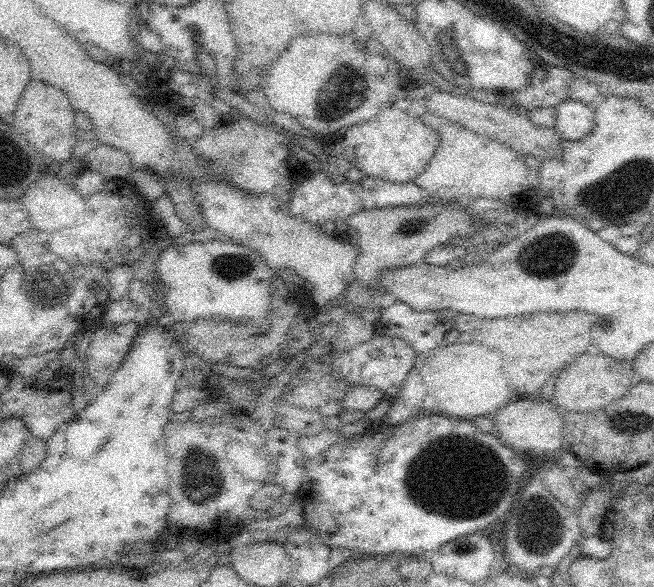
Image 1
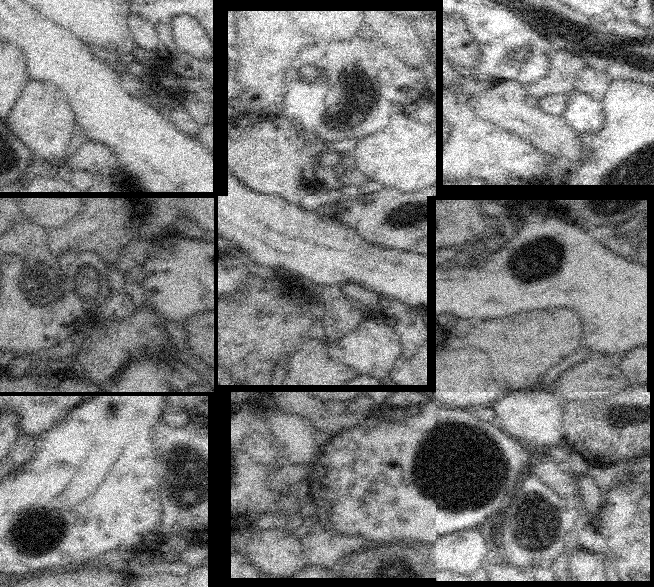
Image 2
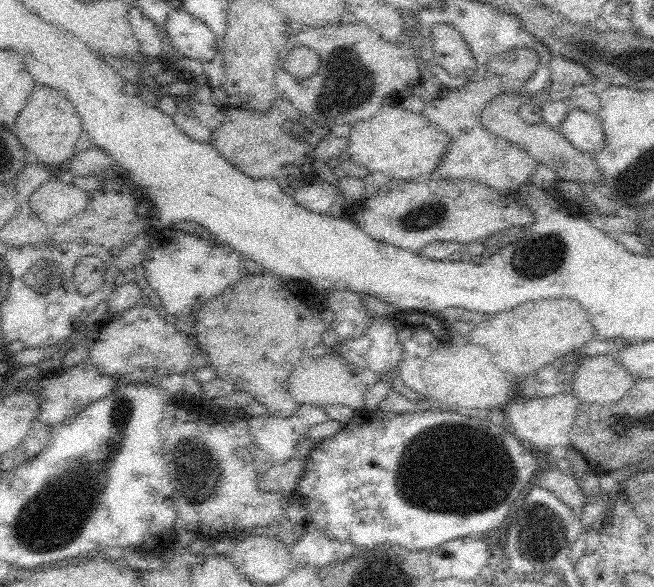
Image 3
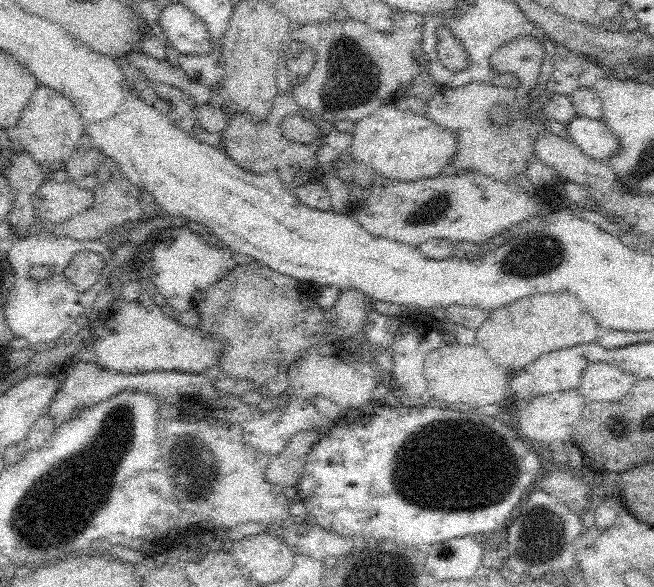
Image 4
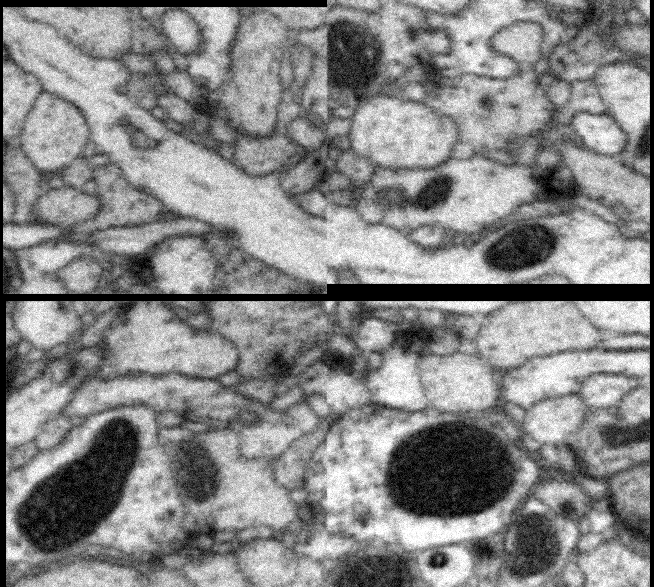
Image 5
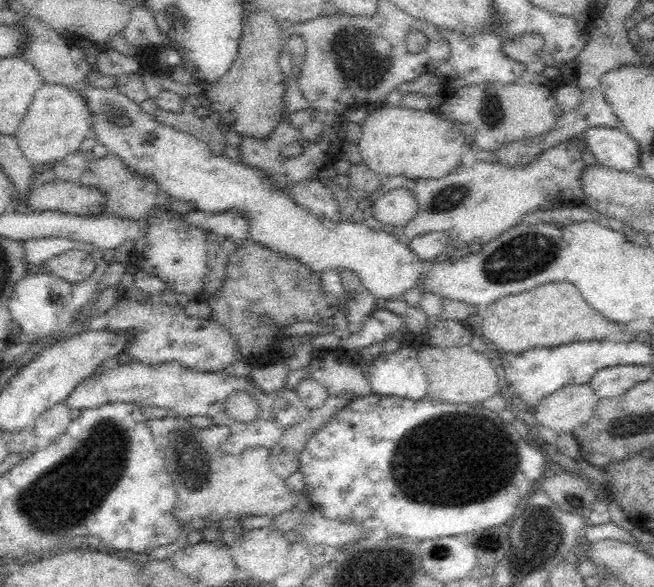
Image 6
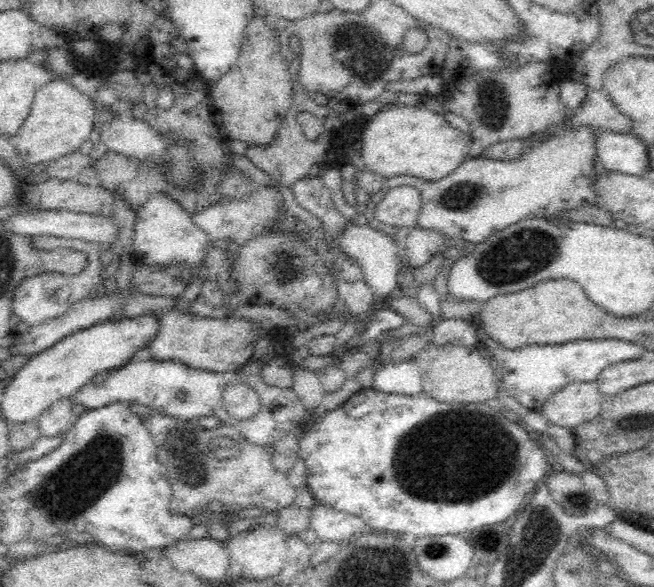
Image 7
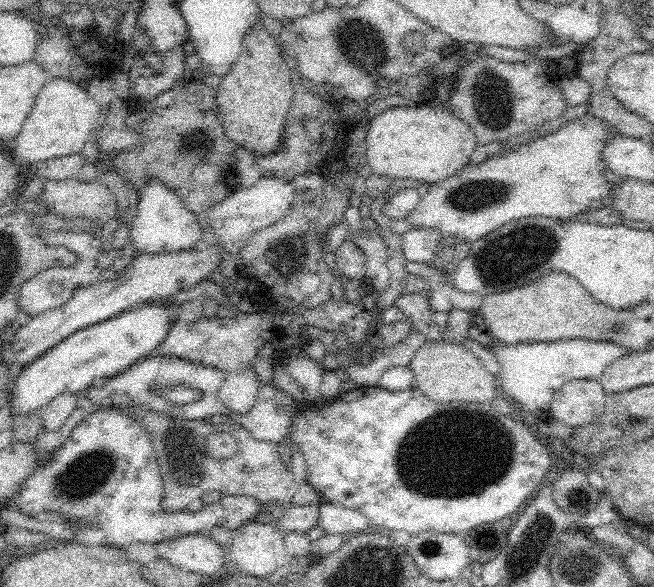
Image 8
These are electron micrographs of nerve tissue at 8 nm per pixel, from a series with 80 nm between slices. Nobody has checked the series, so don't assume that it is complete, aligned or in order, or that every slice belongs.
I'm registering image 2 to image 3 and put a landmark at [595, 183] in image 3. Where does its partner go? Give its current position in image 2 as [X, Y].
[601, 172]

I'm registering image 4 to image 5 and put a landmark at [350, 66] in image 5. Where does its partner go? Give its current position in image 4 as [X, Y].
[355, 76]

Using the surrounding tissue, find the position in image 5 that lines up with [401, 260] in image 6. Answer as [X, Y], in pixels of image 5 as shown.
[396, 250]

